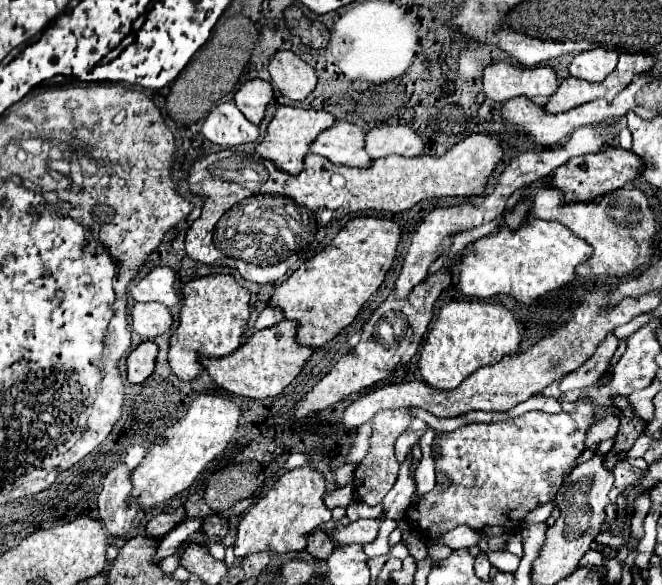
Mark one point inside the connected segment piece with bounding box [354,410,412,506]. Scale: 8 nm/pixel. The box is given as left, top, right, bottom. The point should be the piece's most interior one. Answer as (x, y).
(375, 475)

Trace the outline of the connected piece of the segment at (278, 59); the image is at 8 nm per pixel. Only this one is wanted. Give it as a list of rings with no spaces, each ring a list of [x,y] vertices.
[[[280,50],[274,54],[270,62],[270,76],[272,86],[294,102],[308,98],[318,84],[314,68],[288,50]]]

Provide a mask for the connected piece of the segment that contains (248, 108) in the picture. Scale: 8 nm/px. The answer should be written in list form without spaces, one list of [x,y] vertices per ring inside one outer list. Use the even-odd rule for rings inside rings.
[[[250,80],[236,92],[234,102],[252,124],[260,124],[264,118],[264,110],[272,98],[272,86],[266,80]]]

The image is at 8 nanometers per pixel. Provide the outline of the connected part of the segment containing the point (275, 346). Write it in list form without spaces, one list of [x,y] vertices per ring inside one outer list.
[[[282,320],[266,330],[258,330],[246,344],[232,352],[232,356],[212,358],[208,362],[202,360],[204,368],[220,388],[232,394],[254,400],[274,398],[282,394],[286,386],[290,386],[290,382],[300,374],[300,370],[314,352],[314,348],[296,342],[296,326],[298,324],[292,320]]]

